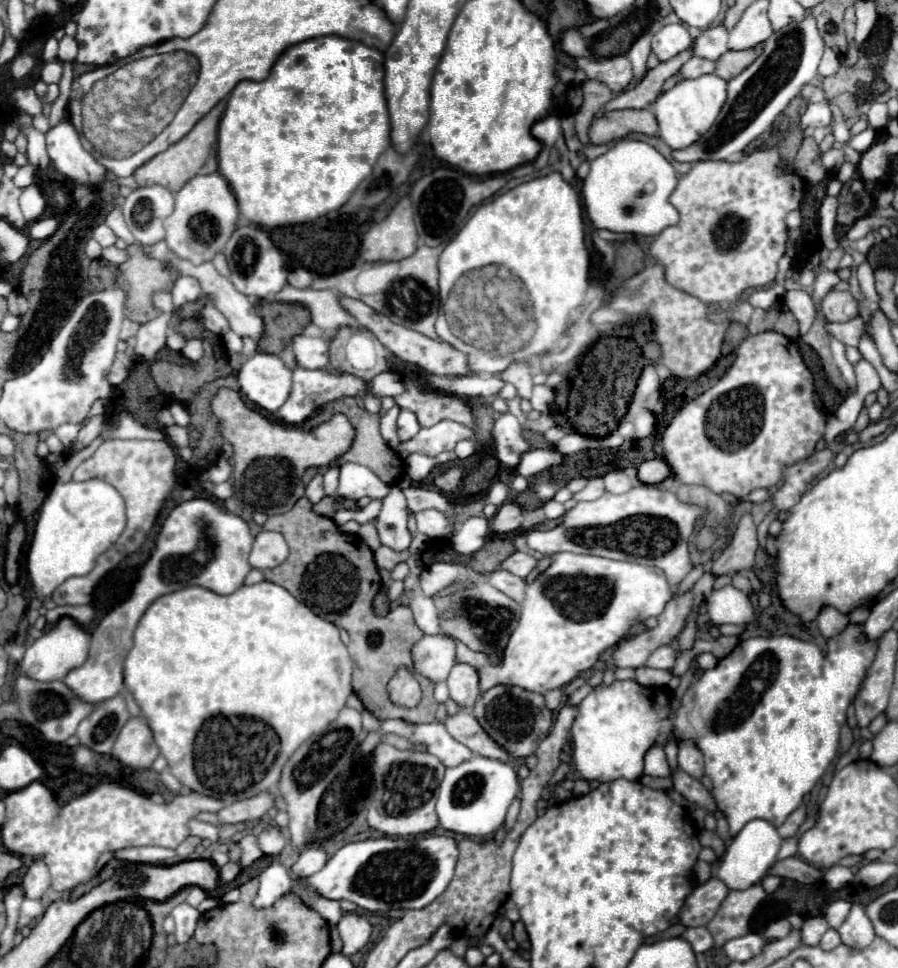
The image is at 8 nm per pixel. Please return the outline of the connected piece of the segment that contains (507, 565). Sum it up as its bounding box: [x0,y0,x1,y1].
[502,552,536,578]

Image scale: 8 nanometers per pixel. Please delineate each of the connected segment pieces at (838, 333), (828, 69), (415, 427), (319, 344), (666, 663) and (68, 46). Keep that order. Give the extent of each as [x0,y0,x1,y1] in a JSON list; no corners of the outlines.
[[826,316,860,346],[818,48,840,76],[398,410,420,440],[292,336,328,368],[646,646,676,670],[58,36,78,62]]

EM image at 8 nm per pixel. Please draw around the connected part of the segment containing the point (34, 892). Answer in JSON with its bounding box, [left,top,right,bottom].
[22,860,50,898]

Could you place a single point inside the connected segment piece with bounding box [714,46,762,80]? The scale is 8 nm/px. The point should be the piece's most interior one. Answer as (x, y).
(732, 63)

